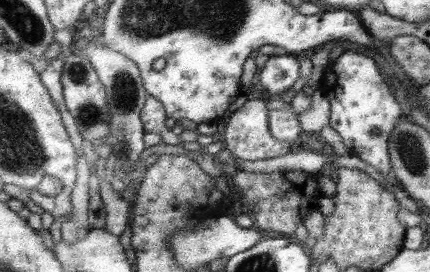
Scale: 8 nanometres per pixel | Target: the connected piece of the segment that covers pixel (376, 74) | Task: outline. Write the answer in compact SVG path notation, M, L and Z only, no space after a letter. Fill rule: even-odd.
M346 52L338 60L330 60L320 92L332 104L332 128L340 132L352 156L374 166L380 174L394 172L390 162L390 136L402 120L402 106L390 92L390 84L378 70L376 60L358 52ZM378 130L378 134L374 134Z

